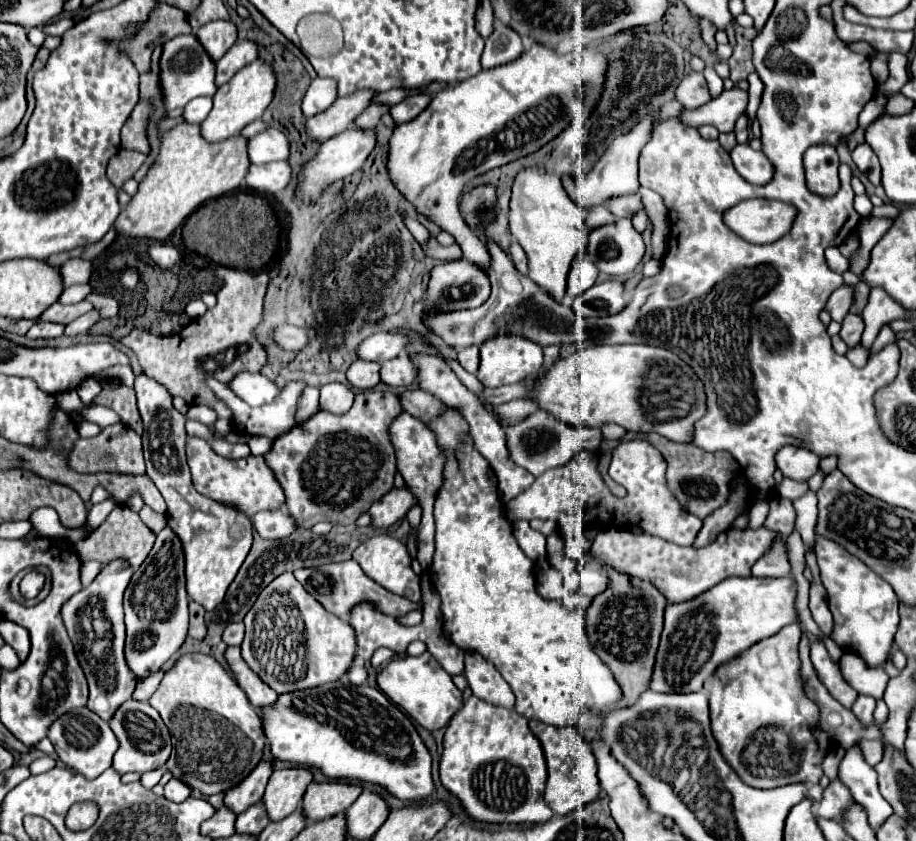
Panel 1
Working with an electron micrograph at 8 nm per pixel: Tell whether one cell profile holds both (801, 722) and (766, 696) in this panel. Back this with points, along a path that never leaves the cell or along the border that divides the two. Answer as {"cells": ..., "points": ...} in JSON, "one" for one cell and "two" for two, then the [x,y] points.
{"cells":"one","points":[[793,723]]}

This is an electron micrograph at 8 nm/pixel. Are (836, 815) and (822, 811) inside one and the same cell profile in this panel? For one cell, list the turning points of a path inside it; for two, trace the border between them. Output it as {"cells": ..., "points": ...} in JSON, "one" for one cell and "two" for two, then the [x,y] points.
{"cells":"one","points":[[830,811]]}

